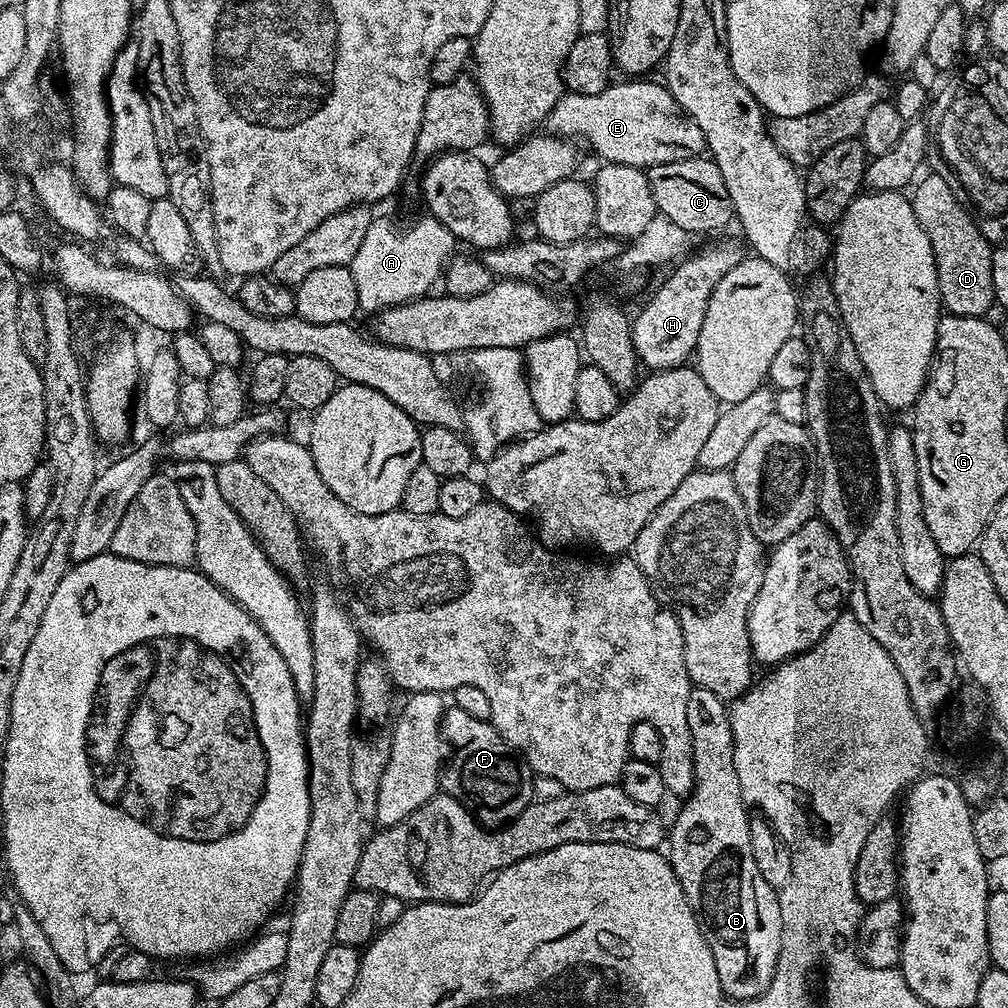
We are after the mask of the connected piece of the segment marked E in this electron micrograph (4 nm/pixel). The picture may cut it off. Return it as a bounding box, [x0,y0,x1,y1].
[547,80,706,170]

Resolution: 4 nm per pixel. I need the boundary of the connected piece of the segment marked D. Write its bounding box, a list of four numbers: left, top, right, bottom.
[911,176,996,317]

